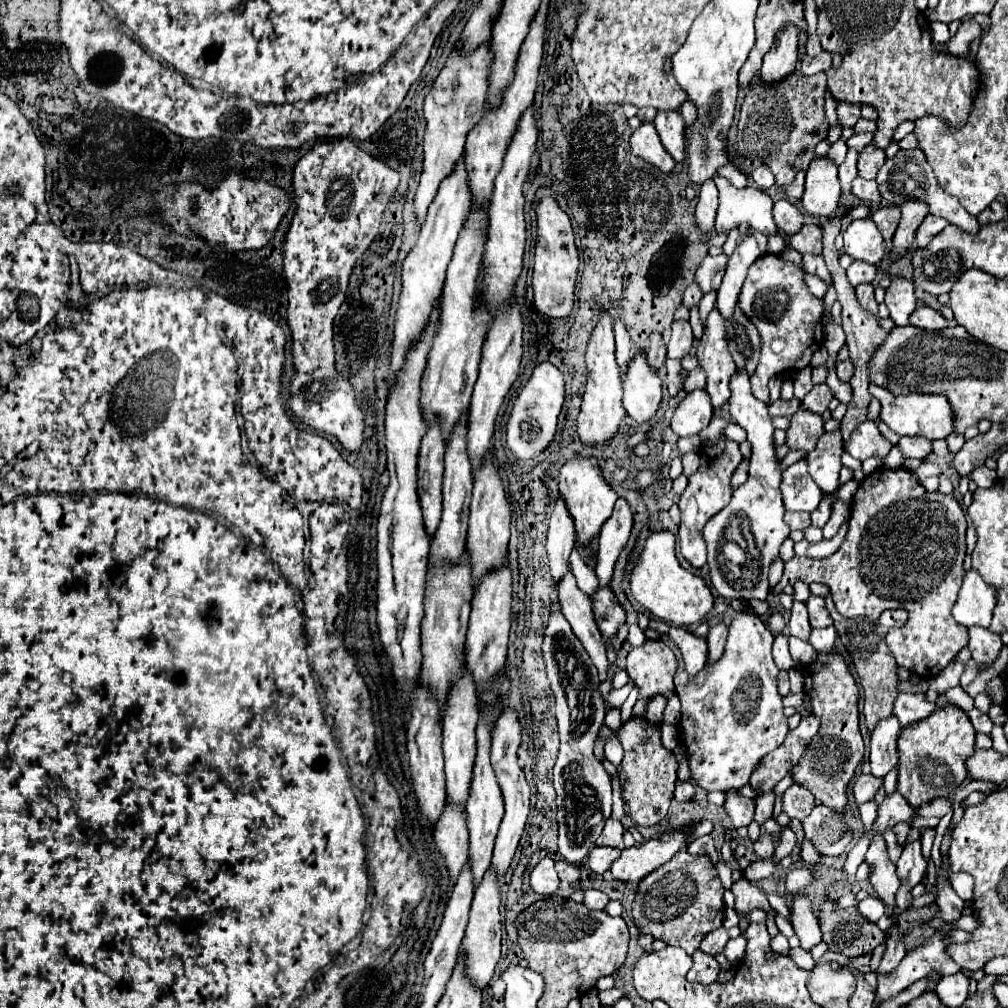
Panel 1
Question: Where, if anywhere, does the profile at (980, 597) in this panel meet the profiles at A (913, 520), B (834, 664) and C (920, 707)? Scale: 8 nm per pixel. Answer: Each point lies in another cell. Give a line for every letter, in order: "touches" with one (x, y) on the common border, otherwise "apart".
A: touches (955, 603)
B: apart
C: apart

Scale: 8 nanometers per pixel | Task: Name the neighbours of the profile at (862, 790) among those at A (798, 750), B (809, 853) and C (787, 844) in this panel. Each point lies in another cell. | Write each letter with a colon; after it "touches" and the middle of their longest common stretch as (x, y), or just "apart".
A: apart
B: apart
C: apart

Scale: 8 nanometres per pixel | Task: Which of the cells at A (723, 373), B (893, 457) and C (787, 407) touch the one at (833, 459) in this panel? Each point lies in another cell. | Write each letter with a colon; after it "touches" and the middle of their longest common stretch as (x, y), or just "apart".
A: apart
B: apart
C: apart

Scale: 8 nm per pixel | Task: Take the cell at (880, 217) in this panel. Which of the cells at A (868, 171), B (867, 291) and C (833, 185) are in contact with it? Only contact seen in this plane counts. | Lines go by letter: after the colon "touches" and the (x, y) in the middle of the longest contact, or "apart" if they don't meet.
A: apart
B: apart
C: apart

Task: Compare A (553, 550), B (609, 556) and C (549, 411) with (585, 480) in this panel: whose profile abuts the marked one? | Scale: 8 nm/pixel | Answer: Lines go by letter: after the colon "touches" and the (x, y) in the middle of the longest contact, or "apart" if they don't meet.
A: touches (570, 517)
B: touches (608, 518)
C: apart

